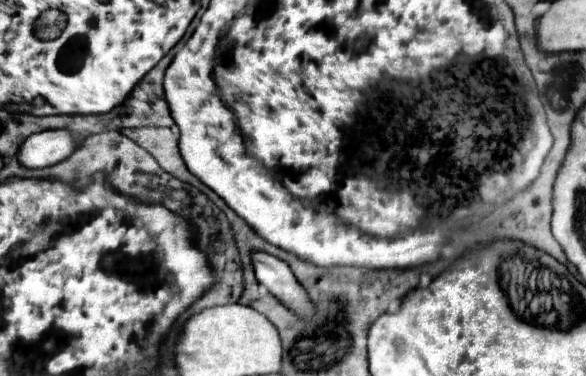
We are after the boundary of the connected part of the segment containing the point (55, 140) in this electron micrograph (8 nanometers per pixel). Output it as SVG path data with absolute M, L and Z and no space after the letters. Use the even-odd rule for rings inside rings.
M44 130L40 134L32 134L24 146L20 146L18 160L26 168L46 168L62 162L76 150L76 140L72 132L60 130Z

